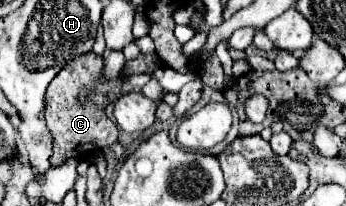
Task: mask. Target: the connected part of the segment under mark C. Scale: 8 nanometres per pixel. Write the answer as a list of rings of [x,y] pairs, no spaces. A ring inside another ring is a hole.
[[[95,53],[79,55],[71,59],[49,83],[45,93],[45,123],[55,137],[55,153],[51,155],[51,167],[63,165],[69,157],[79,155],[81,145],[89,145],[93,151],[101,151],[117,141],[119,129],[117,125],[105,115],[105,107],[121,97],[121,83],[123,77],[135,73],[153,73],[161,65],[161,59],[155,55],[139,55],[137,59],[125,61],[117,79],[103,79],[103,57]],[[83,85],[91,85],[93,91],[87,95],[85,101],[79,99],[79,89]]]

